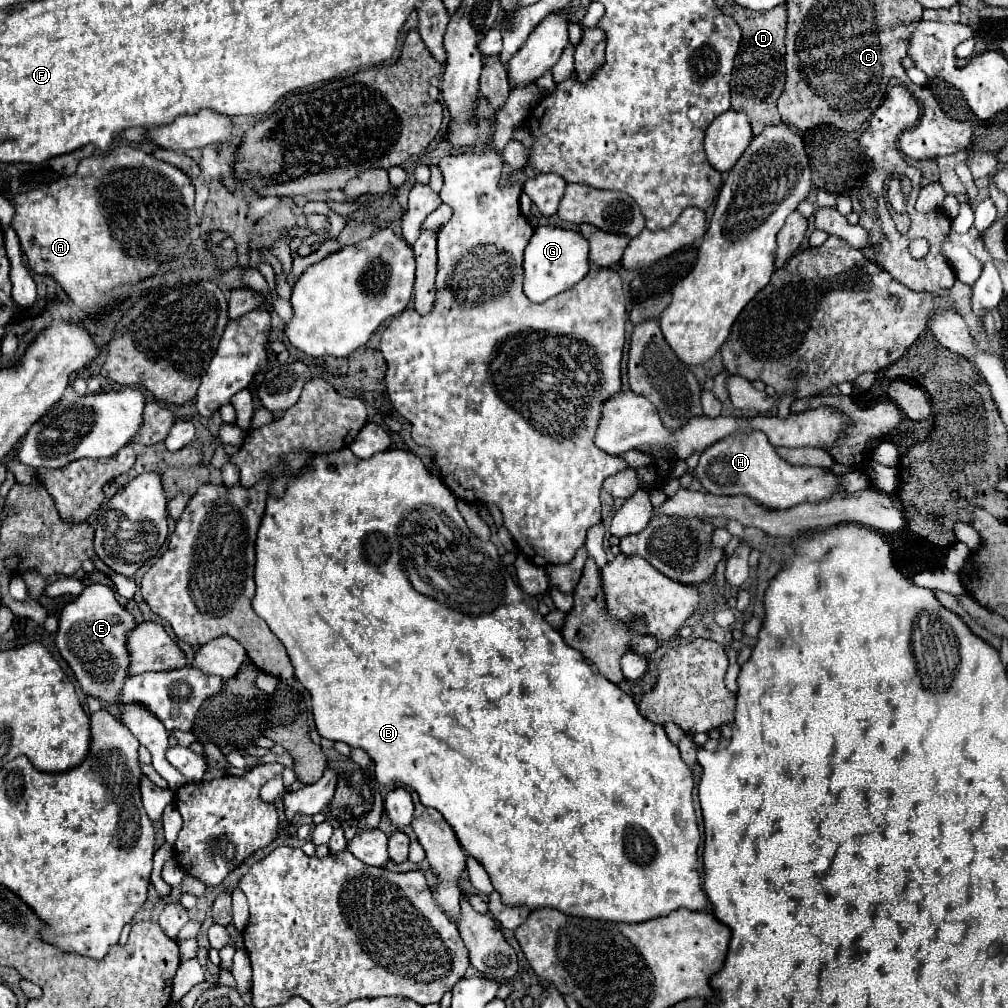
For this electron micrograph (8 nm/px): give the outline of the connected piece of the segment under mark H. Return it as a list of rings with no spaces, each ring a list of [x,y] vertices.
[[[738,431],[710,445],[694,469],[704,489],[712,495],[748,495],[772,509],[790,509],[798,503],[816,503],[840,493],[838,477],[820,467],[796,467],[786,463],[762,431]]]

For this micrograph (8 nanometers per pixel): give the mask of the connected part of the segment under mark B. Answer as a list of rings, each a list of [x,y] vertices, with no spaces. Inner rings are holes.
[[[348,447],[330,457],[314,457],[290,485],[282,499],[270,497],[256,537],[256,595],[254,611],[268,623],[272,633],[284,643],[294,667],[294,677],[312,695],[316,731],[330,741],[344,741],[362,747],[374,761],[376,779],[382,785],[398,781],[420,795],[422,805],[442,813],[454,829],[466,855],[474,857],[490,875],[494,889],[506,905],[526,905],[528,909],[558,907],[562,913],[640,923],[668,915],[680,907],[700,911],[708,905],[700,889],[698,845],[700,831],[692,803],[692,771],[682,761],[680,751],[668,741],[664,727],[644,719],[618,685],[608,681],[578,649],[564,643],[562,635],[538,613],[538,599],[528,597],[500,561],[492,541],[478,539],[456,507],[456,497],[434,477],[420,457],[404,449],[388,449],[370,459],[356,457]]]

